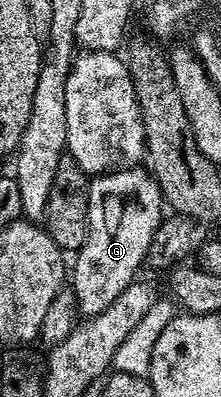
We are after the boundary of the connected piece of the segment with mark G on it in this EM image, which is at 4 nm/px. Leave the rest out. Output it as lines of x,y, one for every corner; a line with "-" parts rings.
117,168
107,173
97,174
89,181
89,230
85,243
74,254
76,263
70,266
70,289
76,297
76,309
81,315
100,314
137,277
140,265
145,265
148,249
155,238
155,232
162,221
160,209
165,209
166,203
160,196
160,186
151,173
144,168

